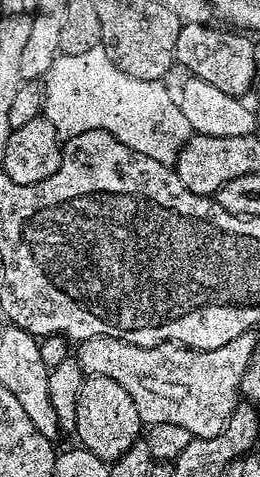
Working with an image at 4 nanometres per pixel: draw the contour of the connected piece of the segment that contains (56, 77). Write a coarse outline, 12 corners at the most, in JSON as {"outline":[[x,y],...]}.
{"outline":[[100,44],[55,57],[43,115],[174,167],[194,135],[163,80]]}

